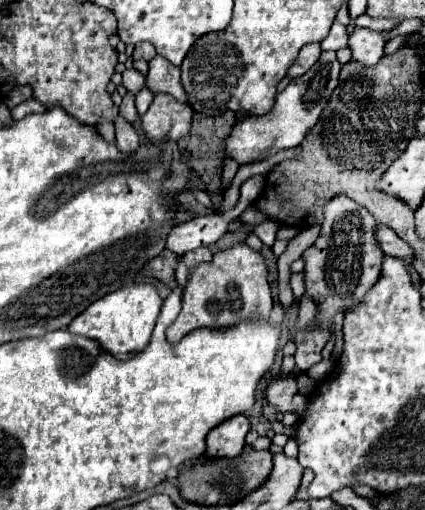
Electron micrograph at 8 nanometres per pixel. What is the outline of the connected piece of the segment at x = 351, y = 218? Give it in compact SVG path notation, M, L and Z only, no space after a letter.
M336 196L326 204L318 240L302 254L306 294L316 302L314 318L318 324L322 324L322 328L330 330L330 334L334 334L336 314L352 312L352 308L364 300L366 292L380 276L384 252L374 240L374 224L376 220L366 208L358 206L346 196Z

